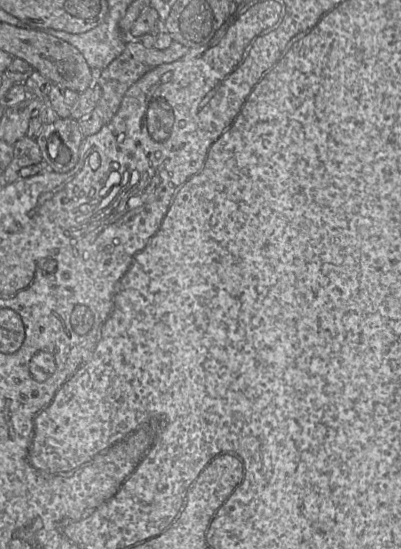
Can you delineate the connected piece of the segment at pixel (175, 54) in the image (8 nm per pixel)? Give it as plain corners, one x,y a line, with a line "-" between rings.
127,38
124,51
107,67
96,72
96,83
101,87
101,96
93,111
87,117
78,121
83,136
86,137
97,133
114,117
125,93
139,78
161,64
171,63
180,59
188,51
188,47
174,40
167,48
156,49
144,46
138,39

